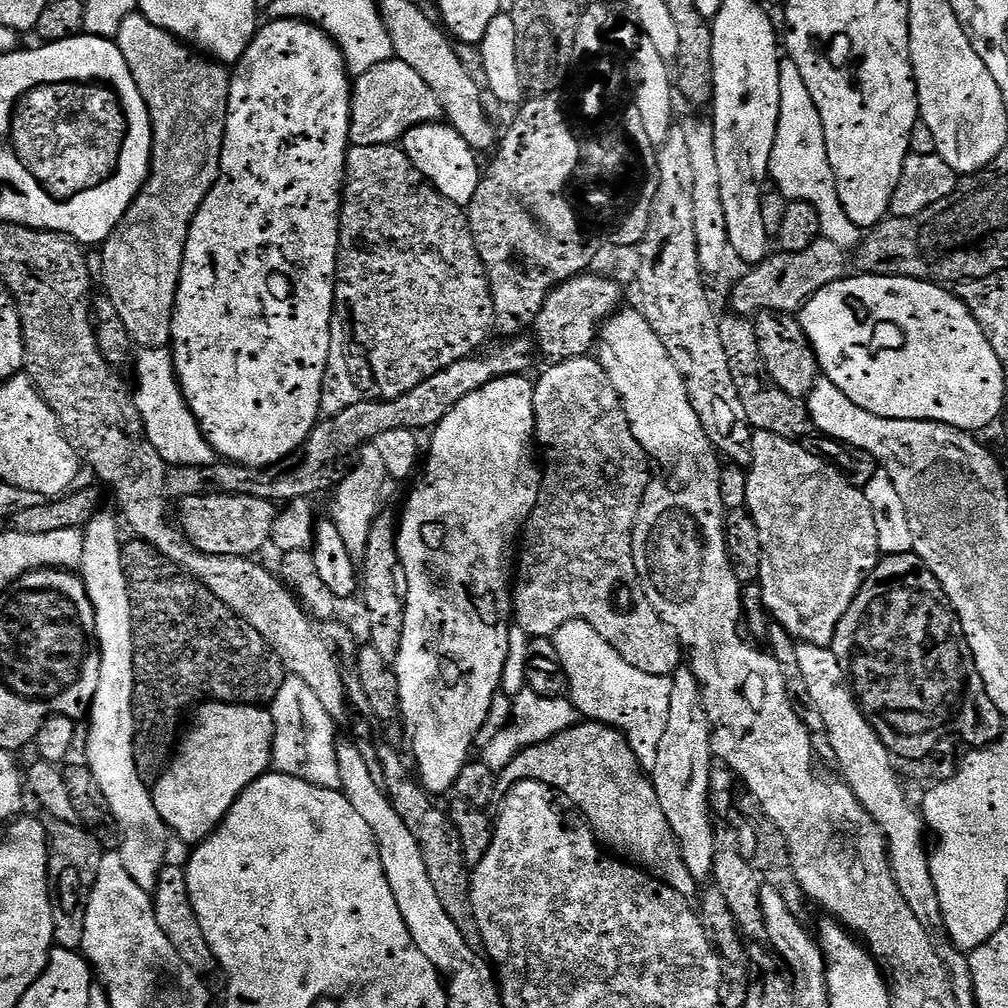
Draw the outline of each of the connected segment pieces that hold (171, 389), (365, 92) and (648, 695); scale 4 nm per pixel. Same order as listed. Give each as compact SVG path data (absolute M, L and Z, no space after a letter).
M142 348L135 353L134 364L135 360L134 399L154 450L158 450L169 466L202 467L213 463L210 442L194 418L184 391L180 389L180 381L176 379L176 364L171 351L168 348Z
M393 58L355 77L352 86L352 144L396 144L412 128L437 123L443 116L444 107L438 102L438 94L434 94L418 70L410 70L406 62Z
M585 620L566 622L551 637L558 650L558 658L568 679L570 699L581 717L598 724L619 728L630 742L638 762L645 770L651 770L658 758L658 746L666 730L666 718L670 718L670 690L672 676L651 676L634 670L594 626Z

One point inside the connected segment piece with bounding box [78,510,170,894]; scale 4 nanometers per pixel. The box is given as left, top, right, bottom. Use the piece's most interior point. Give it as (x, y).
(143, 839)

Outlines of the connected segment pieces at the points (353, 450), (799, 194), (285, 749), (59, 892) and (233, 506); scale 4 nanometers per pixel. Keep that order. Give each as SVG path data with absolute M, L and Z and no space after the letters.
M524 334L517 335L509 339L512 341L502 345L497 352L485 351L483 354L473 354L464 360L454 362L446 366L446 370L426 378L426 382L414 386L414 390L402 394L396 400L362 398L356 405L350 406L340 414L324 416L308 435L307 442L295 459L284 466L289 468L279 469L281 472L276 476L271 497L277 501L282 500L280 502L289 502L296 497L316 498L319 492L331 493L343 480L345 472L360 449L365 444L375 442L380 434L386 434L386 430L435 429L436 425L442 422L442 418L446 418L446 414L450 414L450 410L454 410L454 406L462 402L462 398L474 394L482 386L503 376L523 376L531 373L532 359L537 359L538 348L529 337L528 340L526 337Z
M790 58L780 61L780 117L768 170L771 183L783 194L785 200L805 200L807 204L816 207L823 239L845 250L859 248L862 229L850 222L850 218L846 218L846 210L838 198L836 179L826 154L826 134L818 106L814 106L814 98L810 98L810 86L806 86L806 78L802 78L798 66Z
M288 676L282 690L278 690L278 694L272 699L270 711L276 727L272 768L287 776L302 778L302 782L310 782L314 786L339 789L340 774L336 753L338 724L330 718L330 714L326 714L314 690L310 690L310 686L302 682L302 678Z
M45 815L43 817L46 838L48 839L48 883L52 898L52 917L54 918L55 947L77 951L84 933L84 911L94 882L98 878L98 865L106 849L95 838L93 832L79 823L62 822L62 818Z
M210 493L186 497L179 501L178 527L194 547L211 556L255 557L264 547L269 547L278 508L271 499L263 500L259 494Z

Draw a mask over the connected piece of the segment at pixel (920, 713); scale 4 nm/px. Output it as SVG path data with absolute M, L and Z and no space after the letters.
M913 551L906 554L884 556L876 565L875 570L864 578L864 585L858 590L850 610L846 610L842 622L838 622L838 630L834 634L830 647L832 653L840 659L840 664L848 675L848 683L852 685L852 693L856 695L856 703L860 705L860 709L864 711L865 716L872 723L873 728L893 757L900 759L901 756L904 760L927 761L930 753L938 746L938 742L955 736L959 737L961 741L964 739L966 743L972 744L968 746L973 749L979 750L996 743L1005 731L1006 718L1000 713L998 706L994 706L994 702L990 702L990 694L986 694L986 686L982 682L982 674L978 674L978 666L974 662L968 639L962 630L962 622L956 617L948 595L944 593L942 586L934 578L934 574L922 562L922 558L918 558Z

